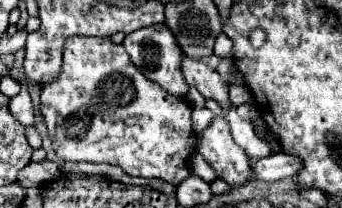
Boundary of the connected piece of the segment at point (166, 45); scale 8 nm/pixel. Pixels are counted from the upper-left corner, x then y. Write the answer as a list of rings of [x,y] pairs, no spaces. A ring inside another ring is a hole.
[[[165,24],[159,26],[149,26],[135,30],[125,36],[123,46],[127,54],[131,56],[131,62],[145,74],[147,80],[159,84],[167,94],[171,96],[185,96],[189,92],[189,86],[185,84],[181,76],[181,48],[177,48],[177,42],[173,40],[173,34],[165,28]]]

